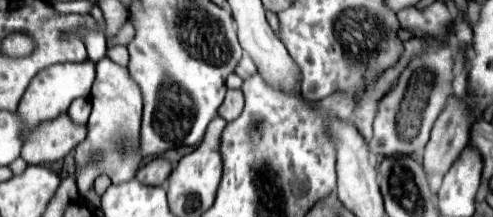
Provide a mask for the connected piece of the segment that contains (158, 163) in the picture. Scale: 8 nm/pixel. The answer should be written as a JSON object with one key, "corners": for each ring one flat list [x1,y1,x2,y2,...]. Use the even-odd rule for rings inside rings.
{"corners":[[156,157,152,161,148,161,138,173,136,173,136,179,142,183,142,185,148,185,148,187,160,187,166,183,168,175,172,171,172,165,162,159,162,157]]}

